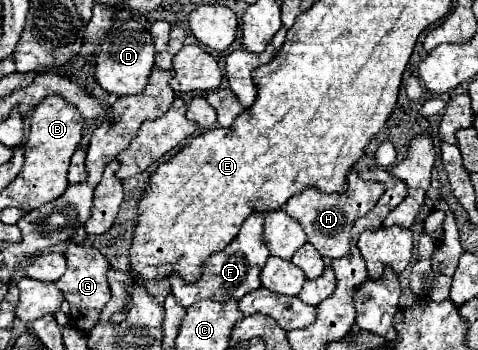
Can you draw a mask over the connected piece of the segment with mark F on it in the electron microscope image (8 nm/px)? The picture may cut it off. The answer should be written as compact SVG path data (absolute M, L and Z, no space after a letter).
M262 212L250 214L242 222L236 238L222 252L214 252L212 256L206 258L204 270L196 282L186 282L176 272L172 272L168 278L170 278L170 288L172 288L172 294L176 296L176 300L184 308L188 308L188 306L192 306L204 298L228 300L228 298L236 296L236 300L240 300L246 292L256 290L260 286L260 270L266 264L266 258L270 256L268 244L264 246L264 228L262 226L264 226L262 224Z

